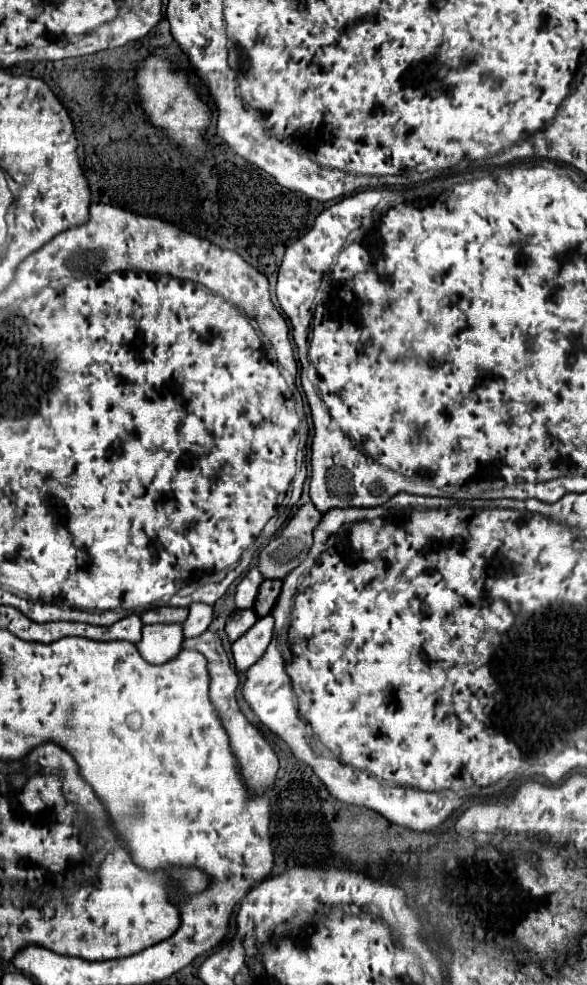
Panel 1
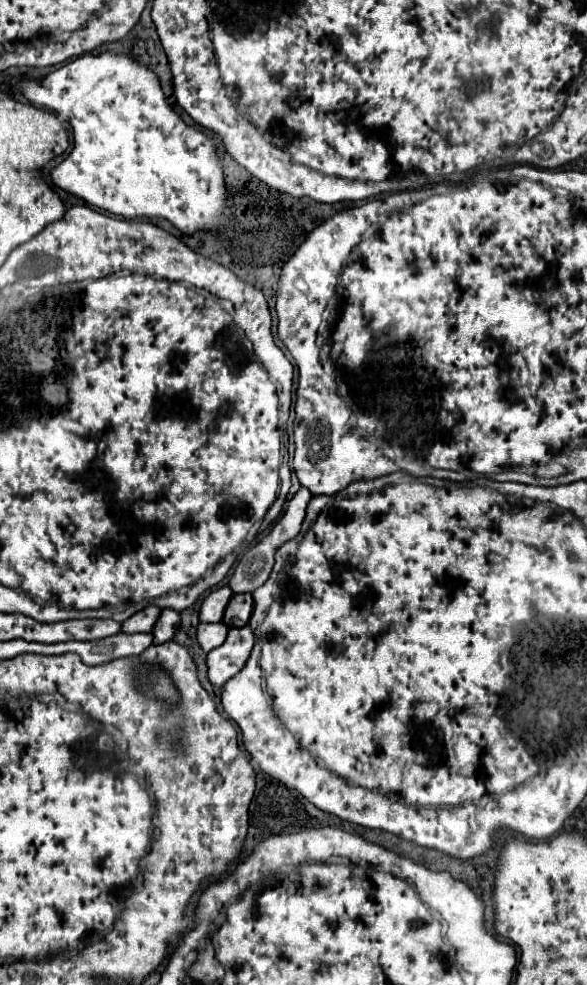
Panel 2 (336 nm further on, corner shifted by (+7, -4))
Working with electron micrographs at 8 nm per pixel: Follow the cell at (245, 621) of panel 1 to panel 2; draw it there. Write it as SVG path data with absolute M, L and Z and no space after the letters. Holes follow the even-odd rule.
M199 623L197 627L197 639L205 653L223 645L227 639L227 633L229 633L229 627L225 623Z

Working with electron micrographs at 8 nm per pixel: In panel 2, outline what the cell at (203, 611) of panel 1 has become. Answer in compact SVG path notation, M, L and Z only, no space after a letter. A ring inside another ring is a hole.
M163 609L157 625L153 627L155 645L171 641L173 635L175 635L175 631L177 631L177 627L179 627L179 621L181 621L181 613L179 611L175 611L175 609Z

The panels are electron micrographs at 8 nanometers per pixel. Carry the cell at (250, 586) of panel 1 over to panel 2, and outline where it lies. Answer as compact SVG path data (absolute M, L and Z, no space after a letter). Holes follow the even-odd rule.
M219 587L219 589L215 589L215 591L211 591L207 597L205 597L205 601L201 603L201 613L199 613L199 619L203 621L203 623L217 623L217 621L221 621L221 617L223 617L223 613L225 613L225 607L227 607L227 603L229 603L229 599L231 599L231 595L233 595L233 591L231 591L231 587Z

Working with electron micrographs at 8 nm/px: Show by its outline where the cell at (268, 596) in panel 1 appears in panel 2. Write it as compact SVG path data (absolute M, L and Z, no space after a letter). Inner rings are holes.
M251 593L233 595L227 609L225 609L223 623L227 627L245 627L249 623L251 613L253 613L253 597L251 597Z

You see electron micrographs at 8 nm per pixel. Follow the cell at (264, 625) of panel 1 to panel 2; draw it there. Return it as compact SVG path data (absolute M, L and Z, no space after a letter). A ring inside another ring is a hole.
M249 625L241 629L229 629L225 643L207 653L209 681L217 687L223 687L237 671L241 671L249 659L255 637Z

